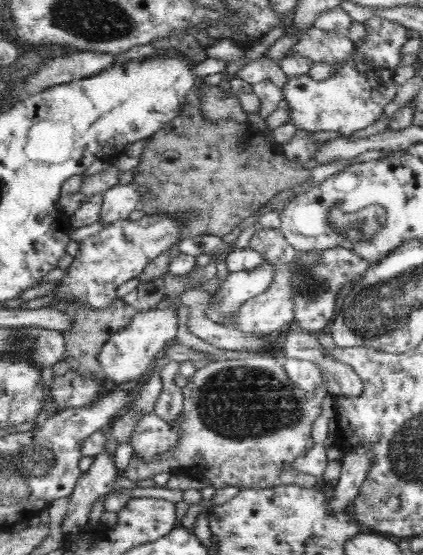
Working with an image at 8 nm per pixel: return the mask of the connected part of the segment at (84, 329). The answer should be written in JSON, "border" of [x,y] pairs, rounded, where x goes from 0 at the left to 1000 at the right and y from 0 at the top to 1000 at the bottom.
{"border":[[[277,537],[255,557],[241,557],[241,560],[199,557],[173,541],[165,546],[137,550],[137,557],[165,566],[170,575],[175,575],[175,589],[151,600],[158,629],[149,647],[161,650],[168,667],[184,667],[199,674],[222,674],[227,681],[253,683],[248,672],[239,667],[229,640],[236,636],[246,618],[265,607],[262,604],[298,589],[331,560],[331,555],[324,550],[307,550],[293,541]]]}

